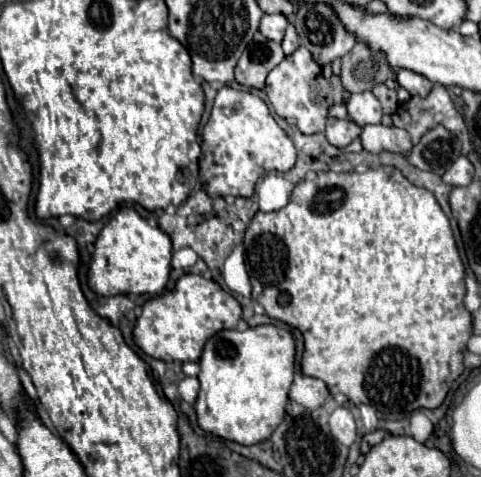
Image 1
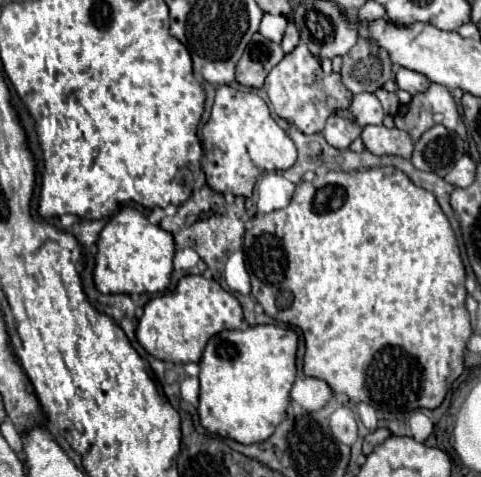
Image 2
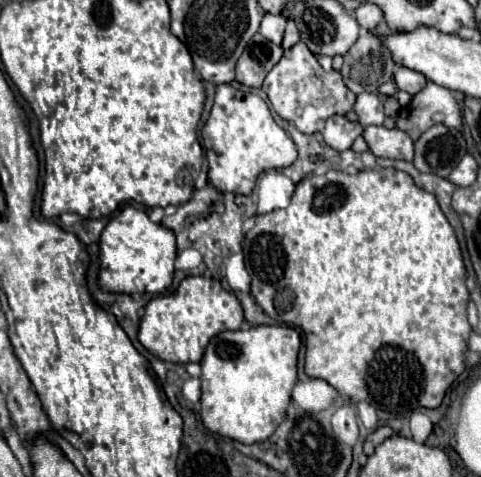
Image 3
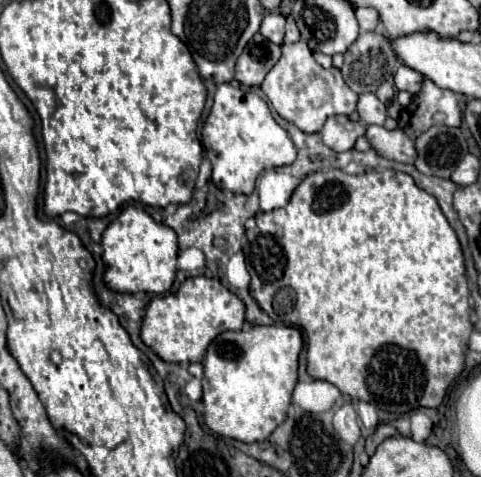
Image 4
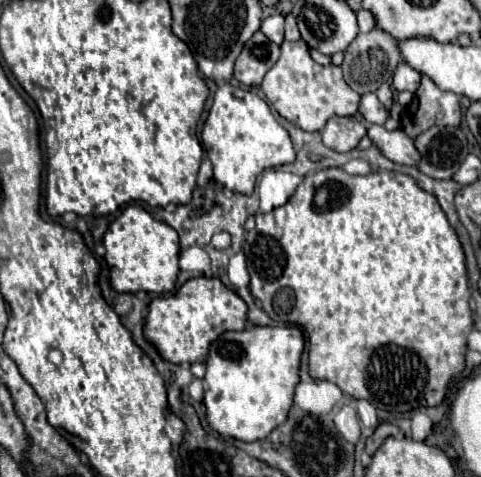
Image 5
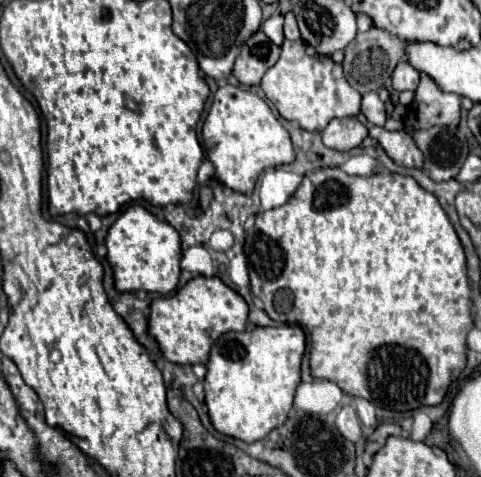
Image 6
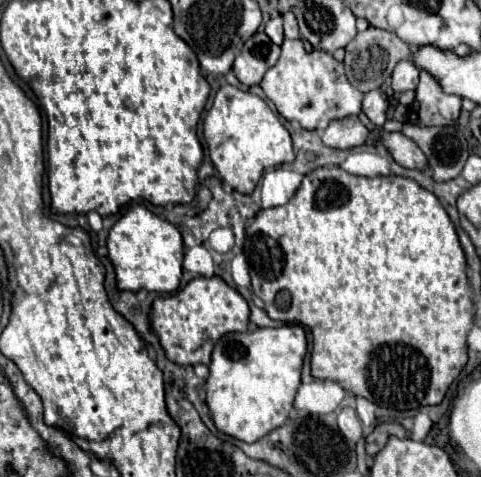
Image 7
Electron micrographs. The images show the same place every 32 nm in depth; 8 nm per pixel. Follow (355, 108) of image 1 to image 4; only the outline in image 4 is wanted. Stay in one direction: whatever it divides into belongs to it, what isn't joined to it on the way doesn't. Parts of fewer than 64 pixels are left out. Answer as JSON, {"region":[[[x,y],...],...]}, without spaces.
{"region":[[[360,94],[360,100],[358,100],[358,114],[360,114],[360,120],[364,124],[384,124],[386,120],[386,106],[376,98],[376,94]]]}

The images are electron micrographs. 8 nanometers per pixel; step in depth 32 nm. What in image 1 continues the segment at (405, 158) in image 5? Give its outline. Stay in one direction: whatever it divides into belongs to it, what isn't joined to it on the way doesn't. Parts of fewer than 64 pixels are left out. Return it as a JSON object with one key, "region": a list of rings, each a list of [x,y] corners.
{"region":[[[382,124],[364,126],[360,140],[362,140],[364,150],[368,150],[372,154],[376,154],[376,152],[396,152],[396,154],[408,156],[408,152],[412,150],[408,132],[404,132],[396,126],[392,126],[392,128],[382,126]]]}

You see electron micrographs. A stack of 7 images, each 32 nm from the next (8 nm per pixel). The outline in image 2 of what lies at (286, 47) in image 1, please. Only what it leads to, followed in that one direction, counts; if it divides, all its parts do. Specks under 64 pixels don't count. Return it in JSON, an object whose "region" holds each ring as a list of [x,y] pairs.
{"region":[[[290,22],[288,24],[288,28],[284,33],[284,40],[282,40],[282,49],[284,52],[292,52],[294,50],[294,46],[299,43],[300,34],[298,30],[296,30],[296,26],[294,26],[294,22]]]}

